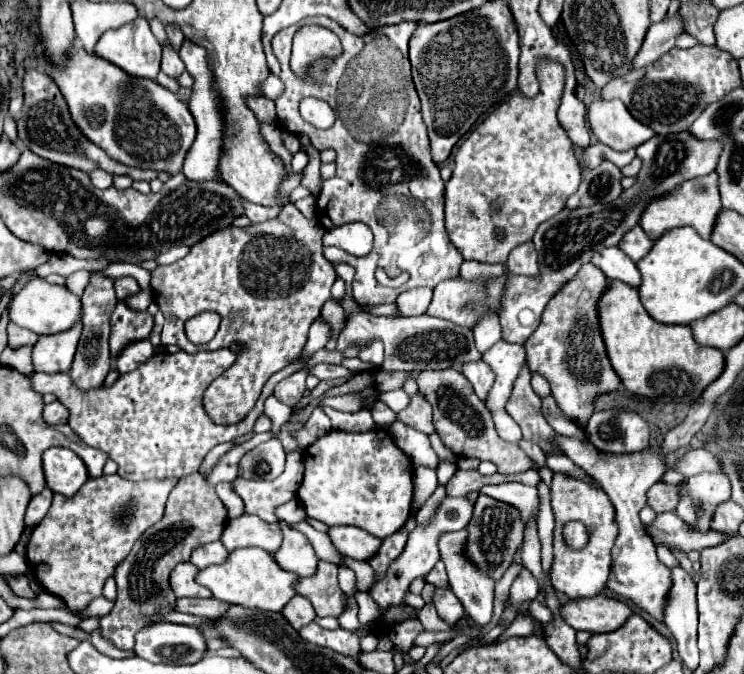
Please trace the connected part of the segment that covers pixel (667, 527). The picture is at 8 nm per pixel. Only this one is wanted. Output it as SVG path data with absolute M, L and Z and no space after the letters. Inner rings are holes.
M676 513L656 515L656 519L652 523L644 525L644 531L652 537L652 541L656 545L664 545L670 551L678 549L686 555L690 551L702 551L706 547L714 547L728 539L728 535L718 533L718 531L708 531L708 533L694 531L684 521L680 521L680 517L676 517Z

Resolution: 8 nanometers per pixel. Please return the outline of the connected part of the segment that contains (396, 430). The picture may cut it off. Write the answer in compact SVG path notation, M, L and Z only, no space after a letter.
M394 421L390 425L390 435L414 465L428 465L428 467L438 465L438 457L430 445L428 435L404 425L402 421Z

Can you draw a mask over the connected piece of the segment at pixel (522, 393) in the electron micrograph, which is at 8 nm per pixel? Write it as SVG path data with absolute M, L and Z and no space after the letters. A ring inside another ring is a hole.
M524 363L516 381L514 381L514 389L512 389L512 395L506 403L506 411L520 425L524 439L536 441L544 451L558 451L556 447L552 447L548 443L548 437L552 437L554 431L540 413L542 401L530 385L530 375L532 373L530 373L528 365Z

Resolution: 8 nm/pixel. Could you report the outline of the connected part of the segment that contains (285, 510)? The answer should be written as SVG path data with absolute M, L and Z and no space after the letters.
M294 497L292 501L280 505L280 507L276 509L276 515L278 515L282 521L286 521L286 523L300 523L300 521L306 521L306 519L308 519L304 507L300 505L300 499L296 499L296 497Z

